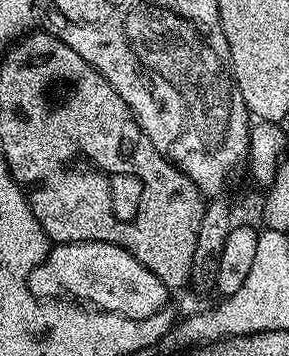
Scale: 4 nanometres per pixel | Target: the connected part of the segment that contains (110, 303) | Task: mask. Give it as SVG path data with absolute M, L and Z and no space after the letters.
M106 241L54 244L47 256L31 271L29 289L38 299L64 295L74 302L108 313L118 313L127 319L147 319L147 315L155 315L166 308L171 297L171 291L159 275L143 267L143 263L139 263L139 259L132 257L123 247Z

